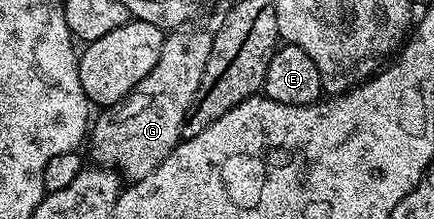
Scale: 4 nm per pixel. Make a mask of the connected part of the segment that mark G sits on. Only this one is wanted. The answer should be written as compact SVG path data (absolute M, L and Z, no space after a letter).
M183 28L166 34L164 44L160 48L160 60L156 60L156 68L140 80L137 90L114 106L107 106L102 114L93 119L88 131L88 147L90 146L91 163L99 167L117 172L127 183L139 182L148 176L169 156L179 142L183 141L182 126L186 122L186 116L190 112L190 106L194 102L194 93L200 88L200 80L204 76L204 68L210 59L212 52L213 33L206 30L192 30Z

